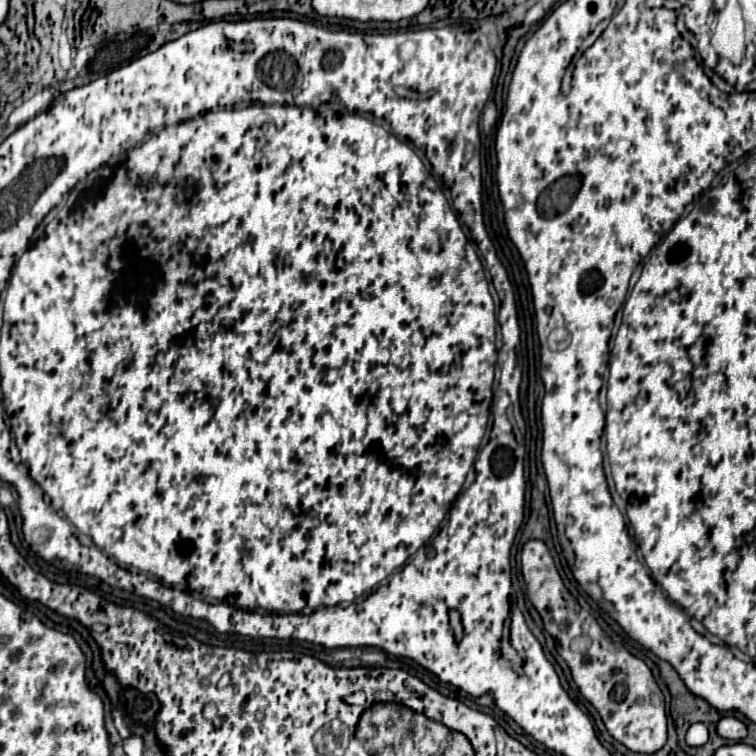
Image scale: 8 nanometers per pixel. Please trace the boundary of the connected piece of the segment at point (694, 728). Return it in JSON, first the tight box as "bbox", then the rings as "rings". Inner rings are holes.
{"bbox":[686,723,709,746],"rings":[[[694,723],[686,733],[686,744],[688,746],[704,746],[709,739],[708,727],[704,723]]]}

